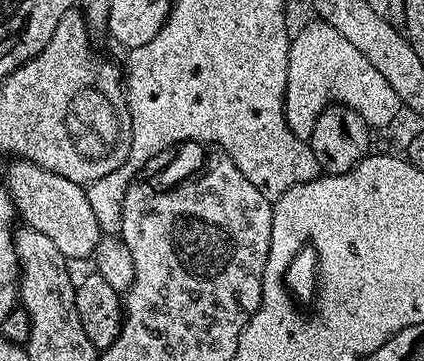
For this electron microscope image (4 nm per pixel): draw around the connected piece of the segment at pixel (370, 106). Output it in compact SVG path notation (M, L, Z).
M321 19L313 20L290 38L284 115L292 135L309 142L316 119L332 103L356 111L375 130L392 124L398 117L400 102L388 79L336 27Z

